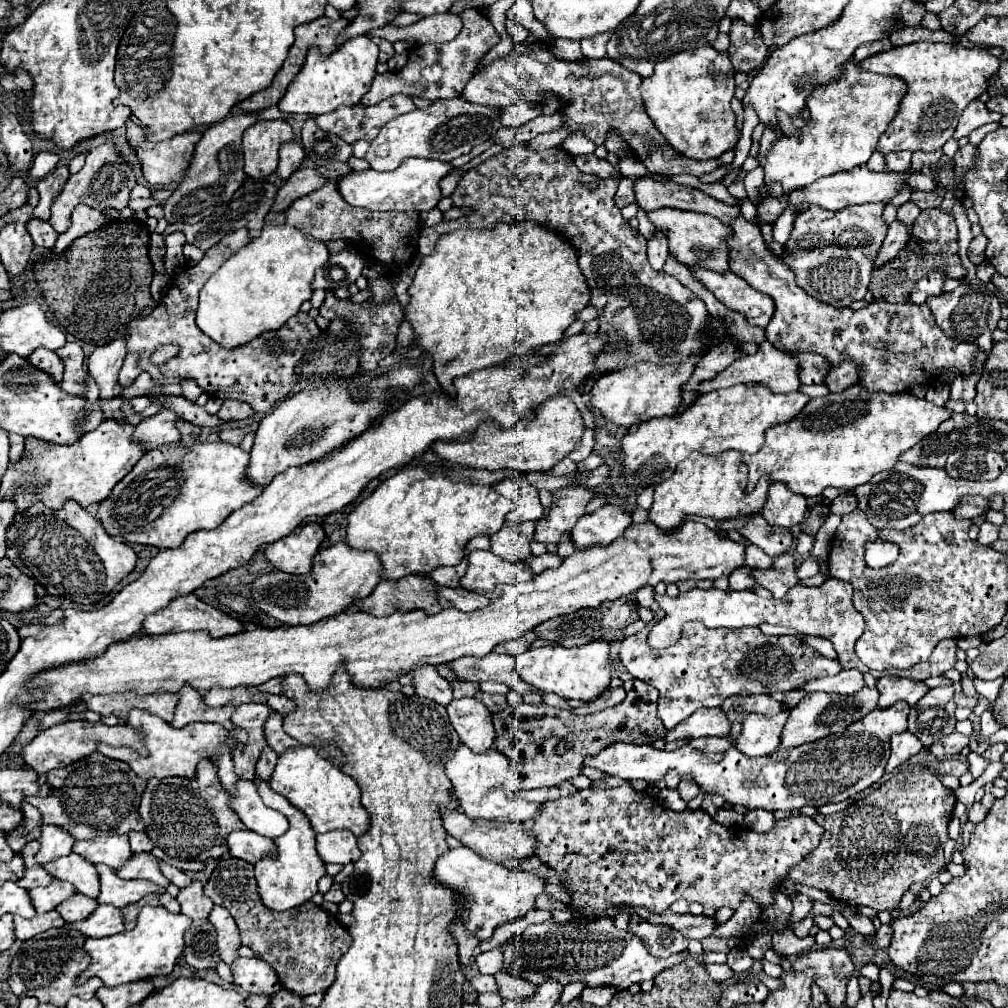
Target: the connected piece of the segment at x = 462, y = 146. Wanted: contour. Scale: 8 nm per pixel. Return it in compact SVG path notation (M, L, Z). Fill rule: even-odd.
M464 98L438 100L424 110L412 110L382 126L380 134L370 142L366 160L374 170L394 170L404 158L436 158L452 162L452 158L468 154L474 146L490 140L502 128L500 112L490 106L470 104Z

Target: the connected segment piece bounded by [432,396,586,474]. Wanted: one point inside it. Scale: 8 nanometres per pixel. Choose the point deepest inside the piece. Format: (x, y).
(537, 445)

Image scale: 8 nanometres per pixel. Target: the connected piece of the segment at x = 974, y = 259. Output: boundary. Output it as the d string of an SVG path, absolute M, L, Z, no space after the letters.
M980 234L973 238L968 247L968 258L969 260L977 266L986 260L985 249L988 244L988 238L984 234Z

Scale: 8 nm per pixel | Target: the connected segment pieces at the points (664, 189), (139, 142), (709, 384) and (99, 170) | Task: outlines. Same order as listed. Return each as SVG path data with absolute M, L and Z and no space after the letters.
M638 178L636 180L636 202L644 210L658 210L658 208L678 208L678 210L692 210L716 216L722 224L730 224L732 218L740 216L740 206L724 204L706 192L682 186L676 182L656 182L652 178Z
M128 124L126 126L126 136L130 140L130 144L134 146L138 158L140 158L140 164L142 164L142 172L144 172L144 178L152 184L152 186L170 186L170 184L176 184L188 164L190 164L190 158L194 154L194 148L196 144L200 142L200 132L184 132L184 134L176 134L174 138L170 140L164 140L164 142L148 142L146 140L146 134L144 134L144 128L140 124Z
M764 340L758 346L758 352L752 356L742 356L738 358L738 362L732 362L726 370L722 370L722 374L718 374L712 380L702 382L696 390L698 392L710 392L710 390L718 390L718 388L728 388L734 384L758 384L764 382L768 384L774 392L794 392L800 388L800 378L798 378L798 356L794 352L784 352L778 350L772 342Z
M108 140L108 142L100 144L98 148L90 150L90 154L86 156L86 164L82 166L82 170L76 172L76 174L72 174L68 178L64 190L52 202L50 224L54 226L56 232L64 232L70 226L70 214L72 214L72 210L74 210L76 204L88 204L88 206L92 206L96 210L104 210L104 208L122 210L124 206L128 206L130 190L134 186L136 186L136 174L134 174L132 166L116 150L114 140Z

